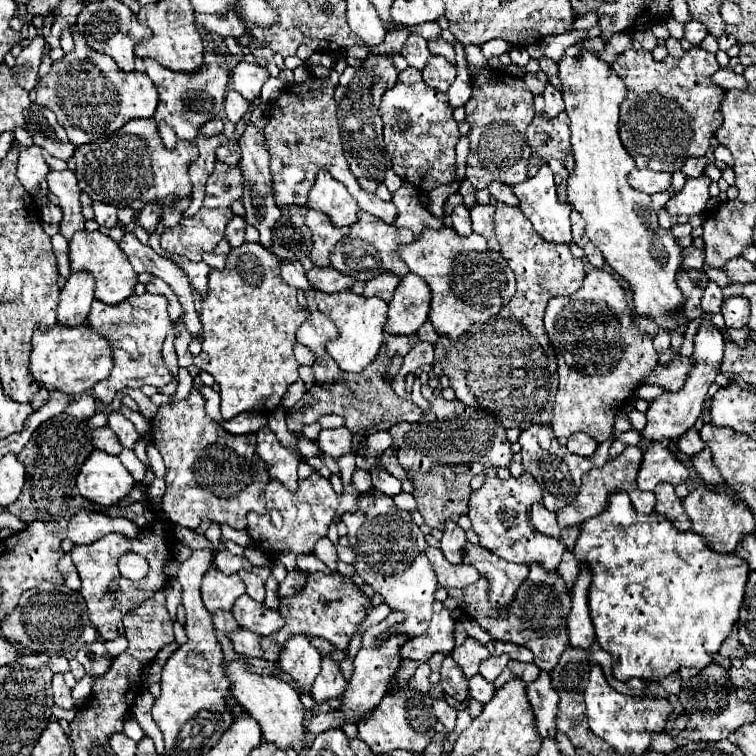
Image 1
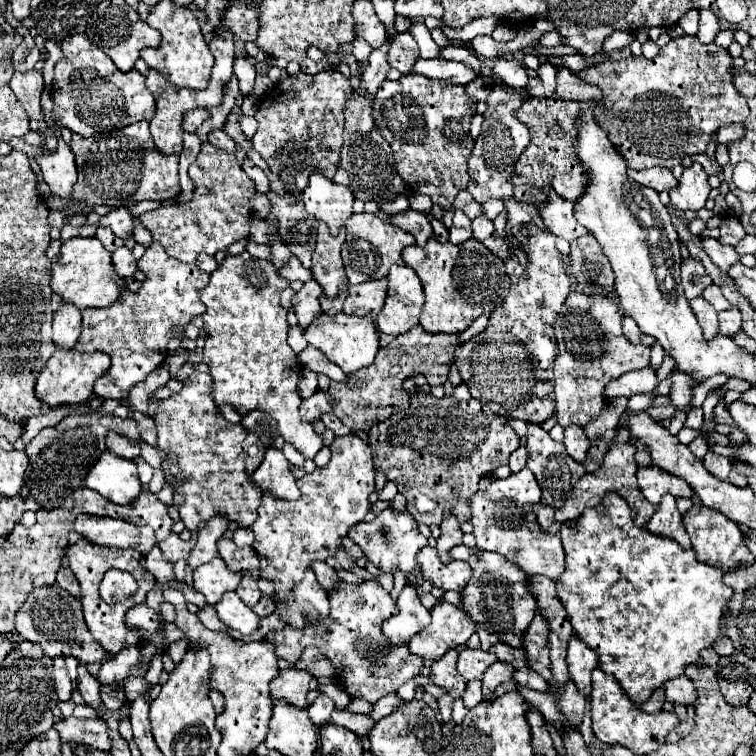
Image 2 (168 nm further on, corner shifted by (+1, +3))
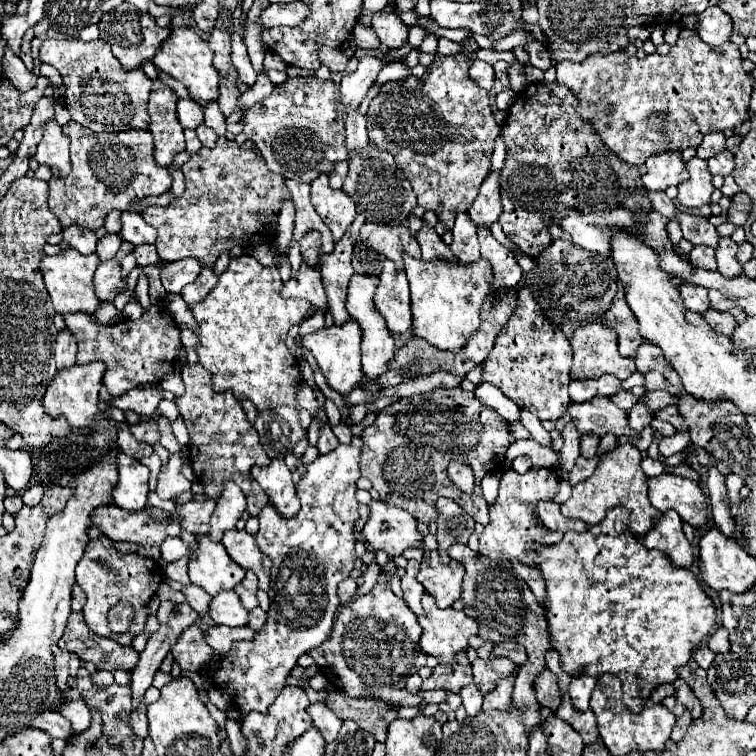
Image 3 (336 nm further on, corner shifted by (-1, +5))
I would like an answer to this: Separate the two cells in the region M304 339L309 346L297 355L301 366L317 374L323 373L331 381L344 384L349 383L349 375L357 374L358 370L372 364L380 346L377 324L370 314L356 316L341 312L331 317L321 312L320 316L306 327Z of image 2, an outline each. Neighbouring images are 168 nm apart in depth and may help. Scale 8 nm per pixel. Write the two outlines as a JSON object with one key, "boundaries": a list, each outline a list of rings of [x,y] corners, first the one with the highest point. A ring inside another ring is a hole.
{"boundaries":[[[[321,312],[304,331],[304,339],[308,345],[315,347],[326,355],[327,359],[335,364],[346,376],[357,374],[358,370],[369,367],[377,355],[380,346],[380,337],[372,315],[356,316],[338,313],[334,317]]],[[[308,346],[301,353],[297,355],[298,362],[303,368],[314,371],[317,374],[323,373],[327,375],[331,381],[338,383],[349,383],[349,376],[346,376],[335,364],[332,364],[322,351],[315,349],[315,347]]]]}

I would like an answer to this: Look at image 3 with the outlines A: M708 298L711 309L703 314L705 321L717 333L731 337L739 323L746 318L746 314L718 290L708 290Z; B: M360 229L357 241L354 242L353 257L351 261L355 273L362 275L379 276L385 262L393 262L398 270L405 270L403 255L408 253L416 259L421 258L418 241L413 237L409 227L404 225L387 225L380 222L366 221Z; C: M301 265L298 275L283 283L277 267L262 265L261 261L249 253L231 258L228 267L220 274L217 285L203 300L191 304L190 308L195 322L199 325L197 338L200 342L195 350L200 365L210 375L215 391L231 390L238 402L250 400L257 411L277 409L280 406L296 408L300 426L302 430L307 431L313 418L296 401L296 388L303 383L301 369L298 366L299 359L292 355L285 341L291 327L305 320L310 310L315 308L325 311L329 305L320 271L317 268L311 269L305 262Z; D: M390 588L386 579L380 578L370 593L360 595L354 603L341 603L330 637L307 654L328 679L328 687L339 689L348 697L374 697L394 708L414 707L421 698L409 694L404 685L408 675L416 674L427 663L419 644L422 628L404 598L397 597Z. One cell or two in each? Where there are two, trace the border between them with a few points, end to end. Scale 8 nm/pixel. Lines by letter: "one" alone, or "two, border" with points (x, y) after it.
A: two, border (711, 308), (727, 311), (738, 323)
B: one
C: two, border (283, 283), (280, 292), (283, 297), (304, 299), (313, 307)
D: one

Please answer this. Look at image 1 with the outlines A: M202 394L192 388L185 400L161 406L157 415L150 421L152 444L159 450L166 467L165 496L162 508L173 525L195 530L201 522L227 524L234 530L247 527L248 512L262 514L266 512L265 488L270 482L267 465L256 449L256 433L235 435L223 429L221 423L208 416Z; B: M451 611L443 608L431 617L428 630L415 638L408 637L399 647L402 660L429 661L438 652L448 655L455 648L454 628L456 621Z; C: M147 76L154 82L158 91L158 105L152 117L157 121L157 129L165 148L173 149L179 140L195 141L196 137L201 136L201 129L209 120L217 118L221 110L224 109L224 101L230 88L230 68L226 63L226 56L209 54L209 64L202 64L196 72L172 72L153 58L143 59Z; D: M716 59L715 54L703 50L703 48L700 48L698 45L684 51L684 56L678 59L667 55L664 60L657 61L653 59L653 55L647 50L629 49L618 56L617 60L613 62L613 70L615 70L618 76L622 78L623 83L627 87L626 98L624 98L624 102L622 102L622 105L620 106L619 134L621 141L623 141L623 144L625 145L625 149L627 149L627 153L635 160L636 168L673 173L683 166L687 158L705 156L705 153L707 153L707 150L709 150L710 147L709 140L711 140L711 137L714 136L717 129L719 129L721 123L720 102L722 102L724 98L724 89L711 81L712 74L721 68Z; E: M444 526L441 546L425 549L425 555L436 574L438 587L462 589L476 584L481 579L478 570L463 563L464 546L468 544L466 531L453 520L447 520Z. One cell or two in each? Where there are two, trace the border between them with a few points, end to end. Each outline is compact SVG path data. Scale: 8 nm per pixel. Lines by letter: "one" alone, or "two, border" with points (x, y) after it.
A: one
B: one
C: one
D: one
E: two, border (440, 546), (442, 554), (448, 561), (455, 564), (462, 563)

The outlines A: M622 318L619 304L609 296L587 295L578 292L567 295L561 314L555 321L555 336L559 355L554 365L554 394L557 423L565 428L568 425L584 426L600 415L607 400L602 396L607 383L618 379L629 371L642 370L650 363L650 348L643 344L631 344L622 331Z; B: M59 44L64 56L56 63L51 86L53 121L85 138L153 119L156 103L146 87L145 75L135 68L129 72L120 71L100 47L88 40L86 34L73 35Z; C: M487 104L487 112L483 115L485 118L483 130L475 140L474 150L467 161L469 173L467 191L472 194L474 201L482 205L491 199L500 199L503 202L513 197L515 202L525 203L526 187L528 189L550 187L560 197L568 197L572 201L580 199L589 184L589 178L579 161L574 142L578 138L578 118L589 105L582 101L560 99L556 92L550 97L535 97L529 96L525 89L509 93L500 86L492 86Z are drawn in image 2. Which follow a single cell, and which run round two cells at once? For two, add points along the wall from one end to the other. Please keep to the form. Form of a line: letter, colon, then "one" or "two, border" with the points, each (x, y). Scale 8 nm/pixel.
A: one
B: one
C: two, border (529, 96), (514, 112), (528, 128), (529, 140), (511, 171), (512, 196)

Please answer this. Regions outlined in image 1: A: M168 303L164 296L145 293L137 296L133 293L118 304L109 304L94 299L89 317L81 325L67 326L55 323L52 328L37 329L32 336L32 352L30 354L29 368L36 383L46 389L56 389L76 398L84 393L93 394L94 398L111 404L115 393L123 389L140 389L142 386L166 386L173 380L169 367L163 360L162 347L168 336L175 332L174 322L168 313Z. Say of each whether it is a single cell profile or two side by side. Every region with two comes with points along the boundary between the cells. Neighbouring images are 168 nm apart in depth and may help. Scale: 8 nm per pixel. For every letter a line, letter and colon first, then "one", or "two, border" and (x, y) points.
A: two, border (86, 320), (110, 343), (112, 352), (110, 372), (91, 389), (91, 392)

